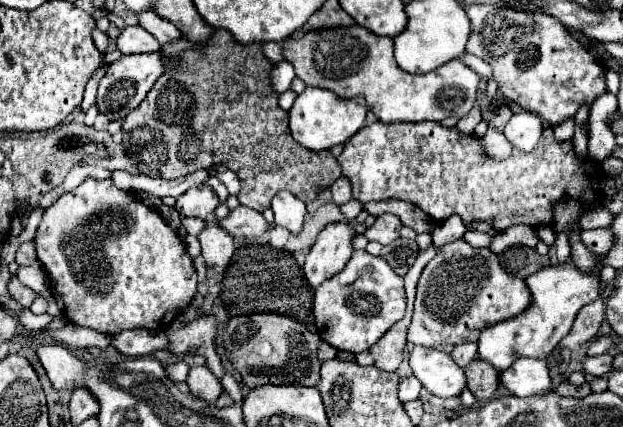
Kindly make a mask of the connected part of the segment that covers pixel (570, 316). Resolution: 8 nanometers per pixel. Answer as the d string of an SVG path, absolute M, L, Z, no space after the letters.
M598 254L594 272L580 272L574 260L568 256L566 262L546 266L536 274L528 276L526 286L534 296L534 304L528 308L528 312L522 312L512 320L494 324L494 328L486 328L478 338L478 356L494 368L498 368L498 372L504 372L514 360L522 356L546 358L556 348L556 344L570 332L580 308L584 308L600 296L598 270L604 258L604 254Z

